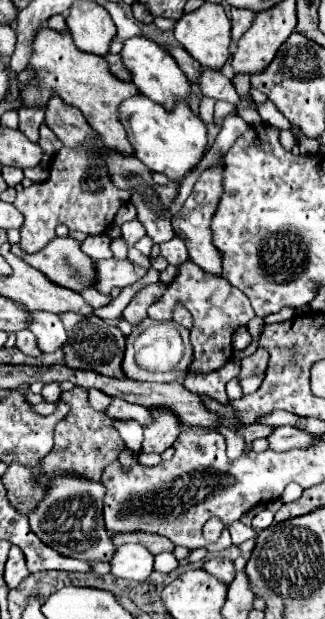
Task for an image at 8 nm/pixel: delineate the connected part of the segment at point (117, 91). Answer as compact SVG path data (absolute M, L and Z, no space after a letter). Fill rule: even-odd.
M42 26L40 32L36 32L36 36L32 40L32 54L30 54L30 62L28 62L26 70L32 70L34 76L20 90L22 106L38 106L45 111L52 94L58 94L58 96L62 96L62 100L66 104L78 108L84 114L86 122L96 132L100 132L100 138L108 148L116 148L118 152L132 154L132 146L128 144L126 132L124 132L122 124L118 122L116 108L122 100L126 100L128 96L134 96L138 92L138 88L132 82L116 80L110 74L108 64L102 56L94 56L90 52L80 52L74 46L68 32L58 32L58 30Z

